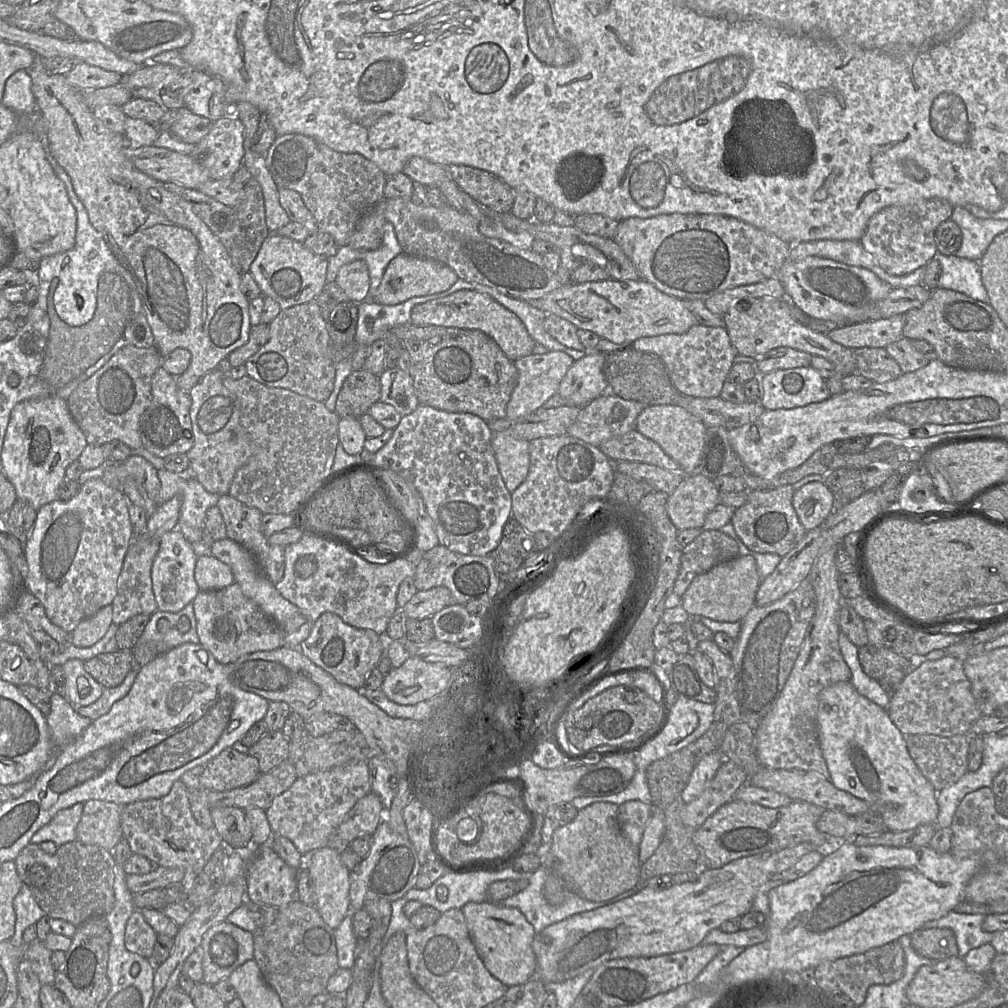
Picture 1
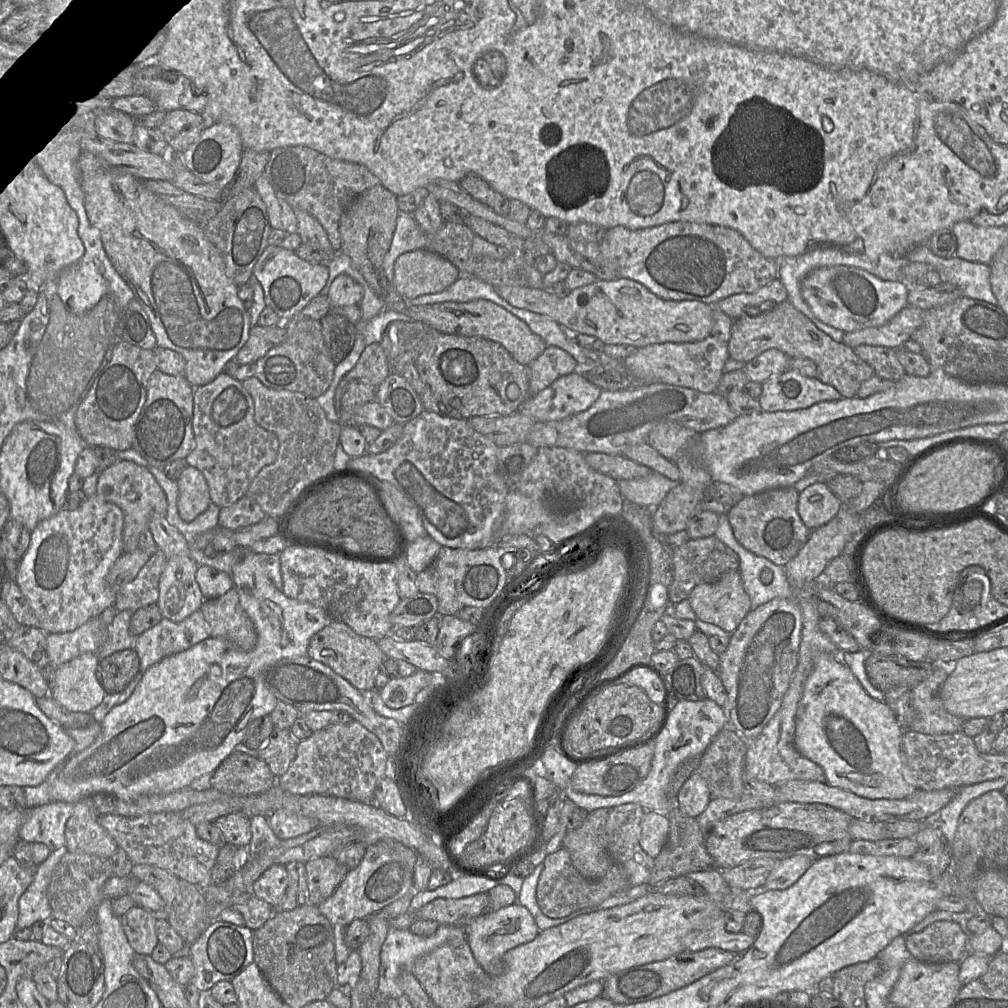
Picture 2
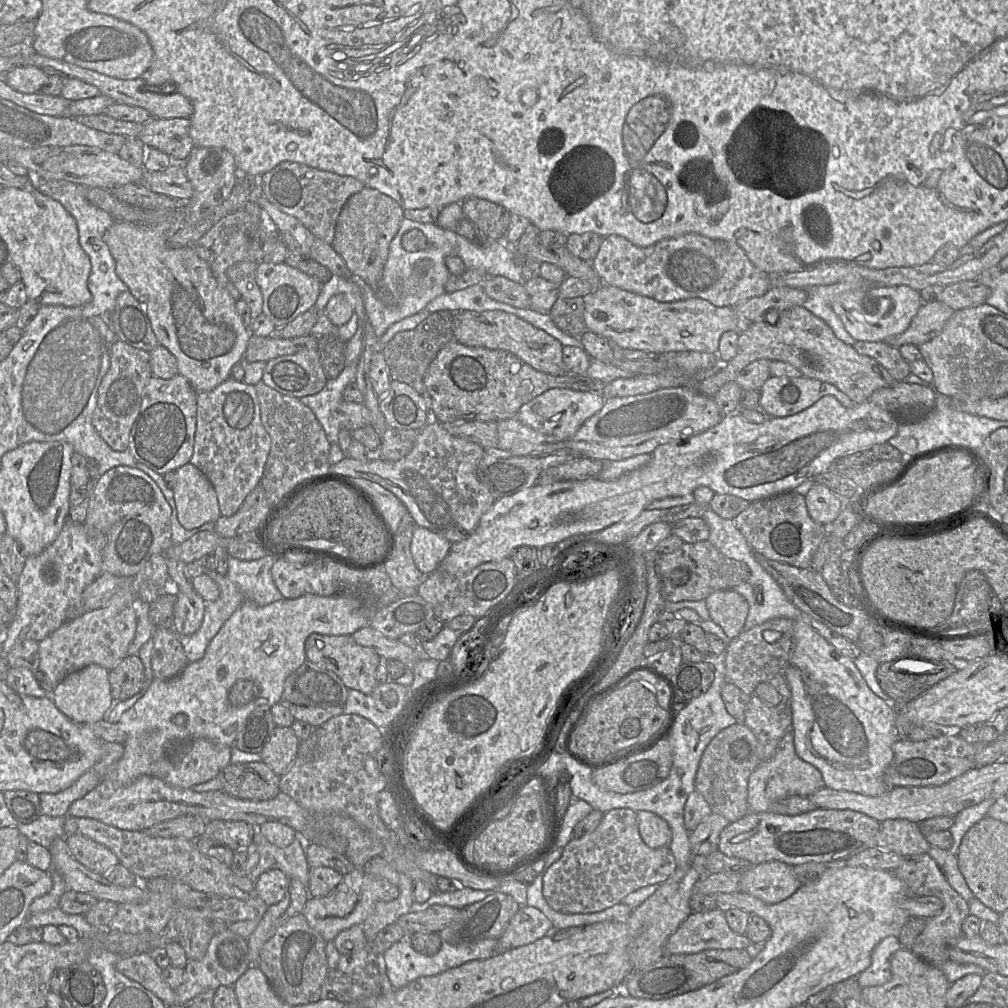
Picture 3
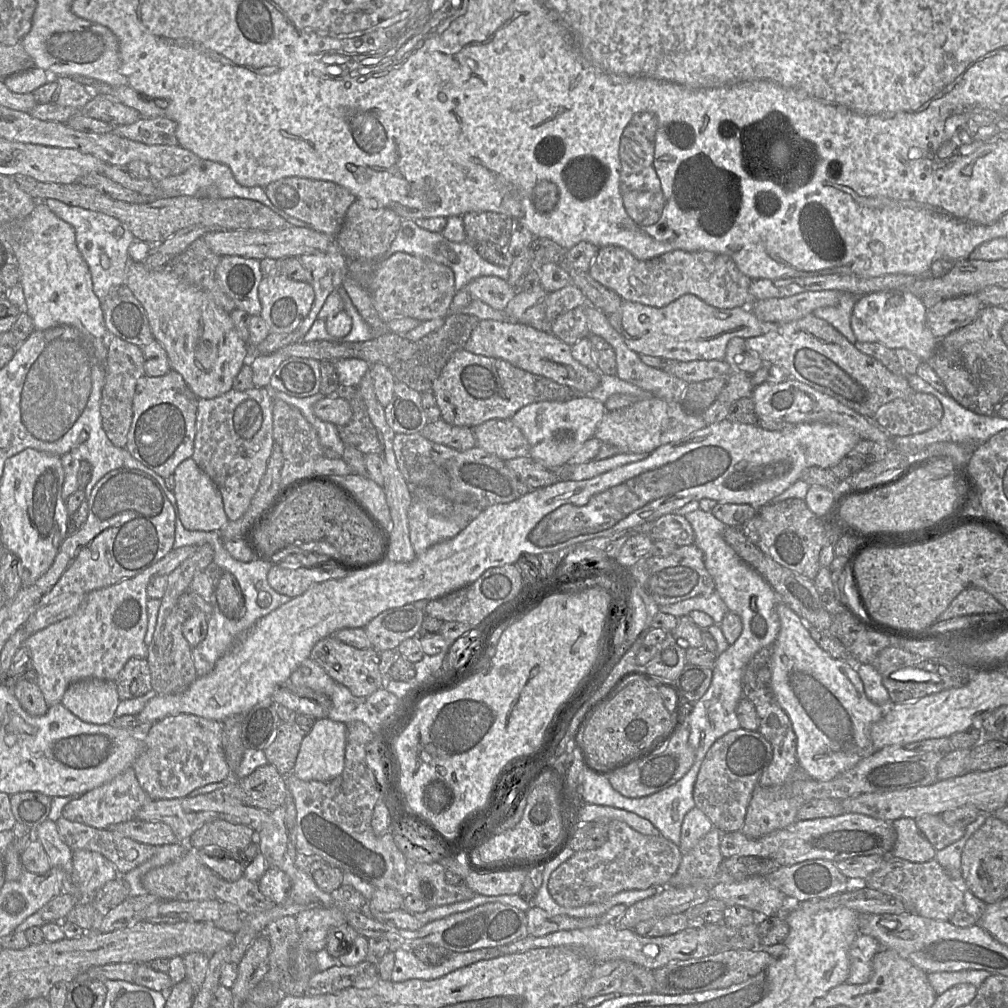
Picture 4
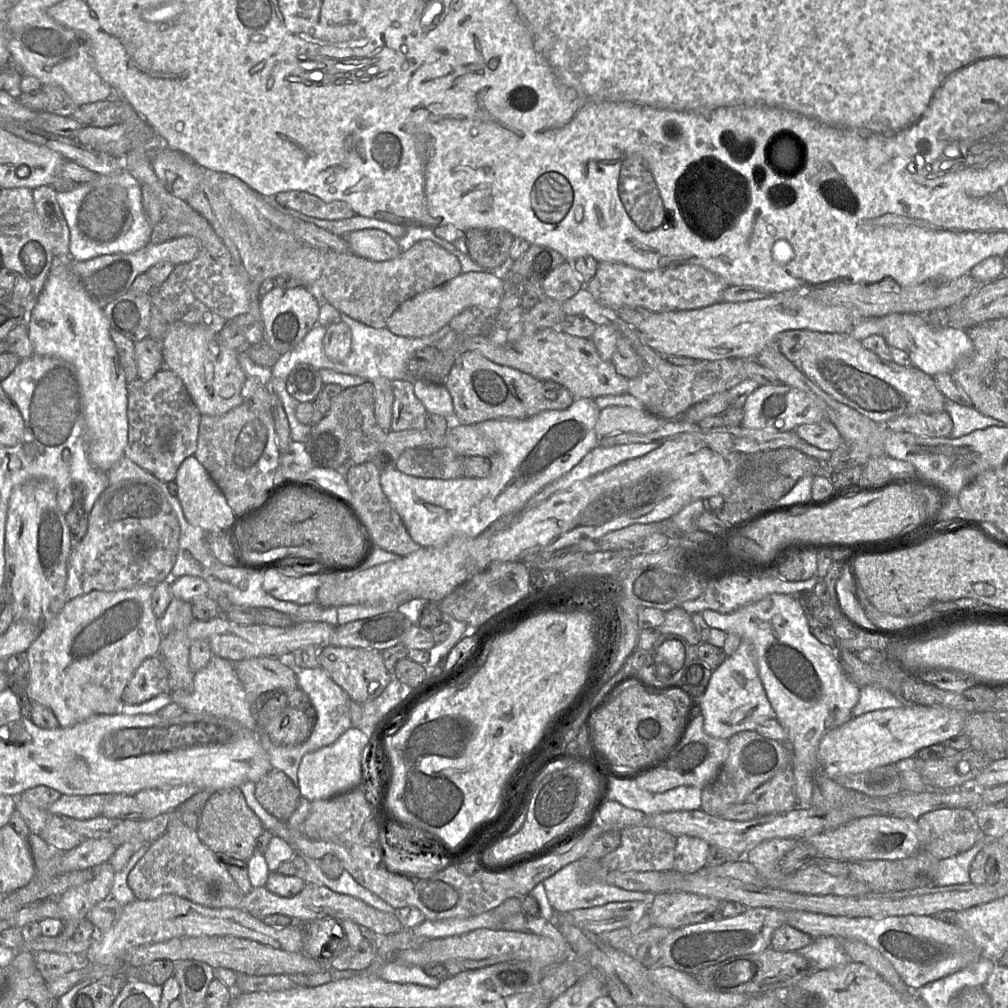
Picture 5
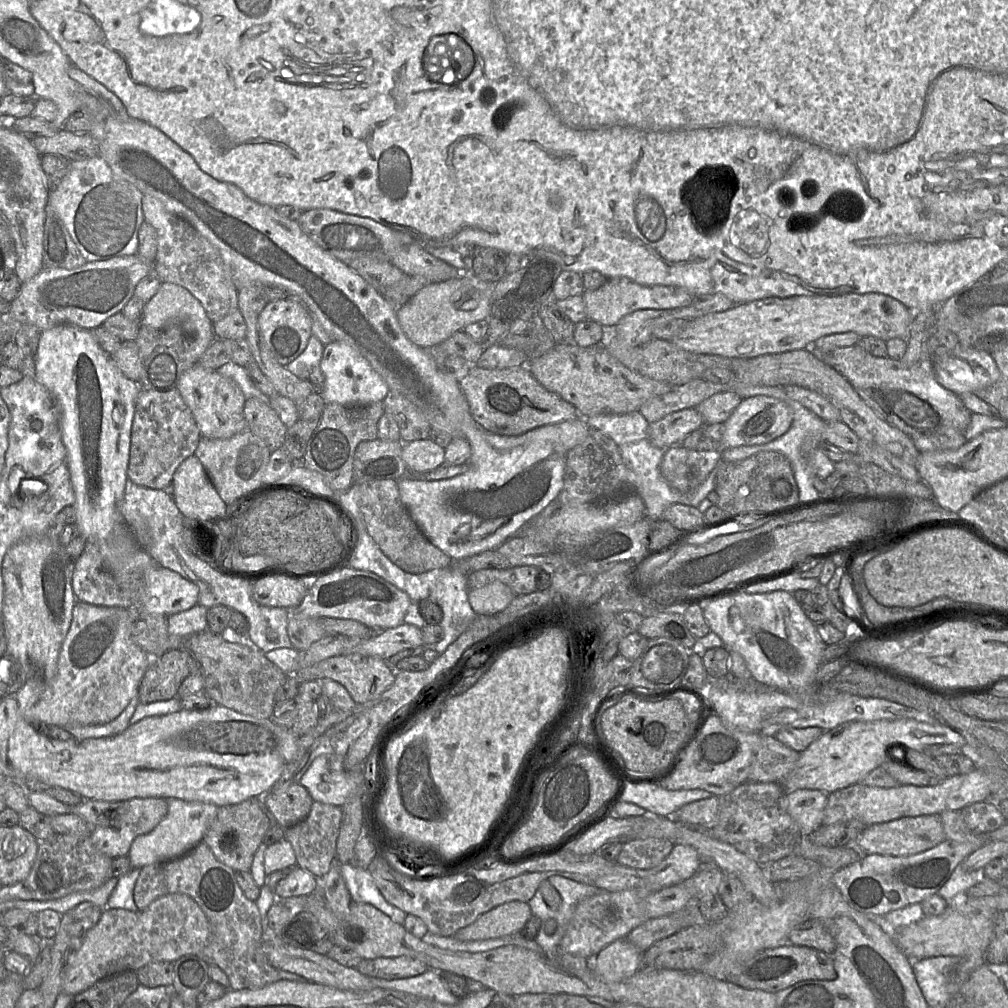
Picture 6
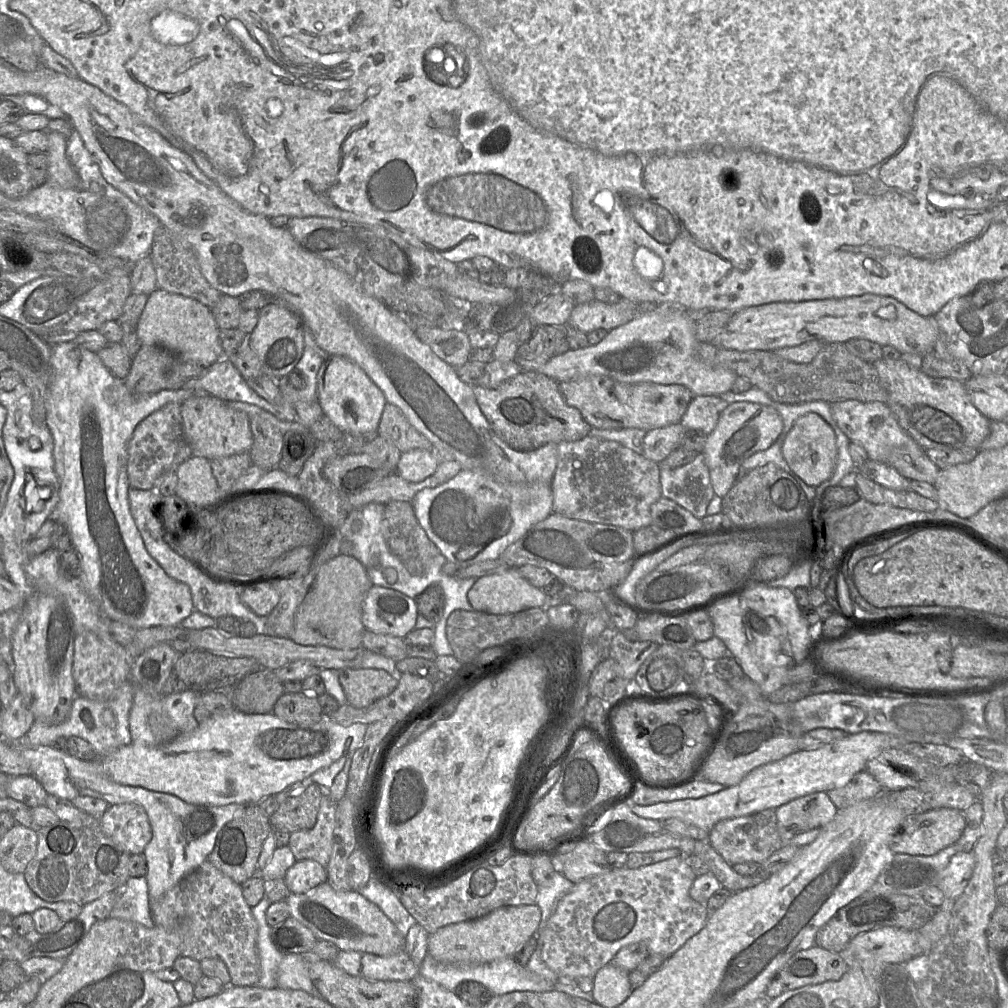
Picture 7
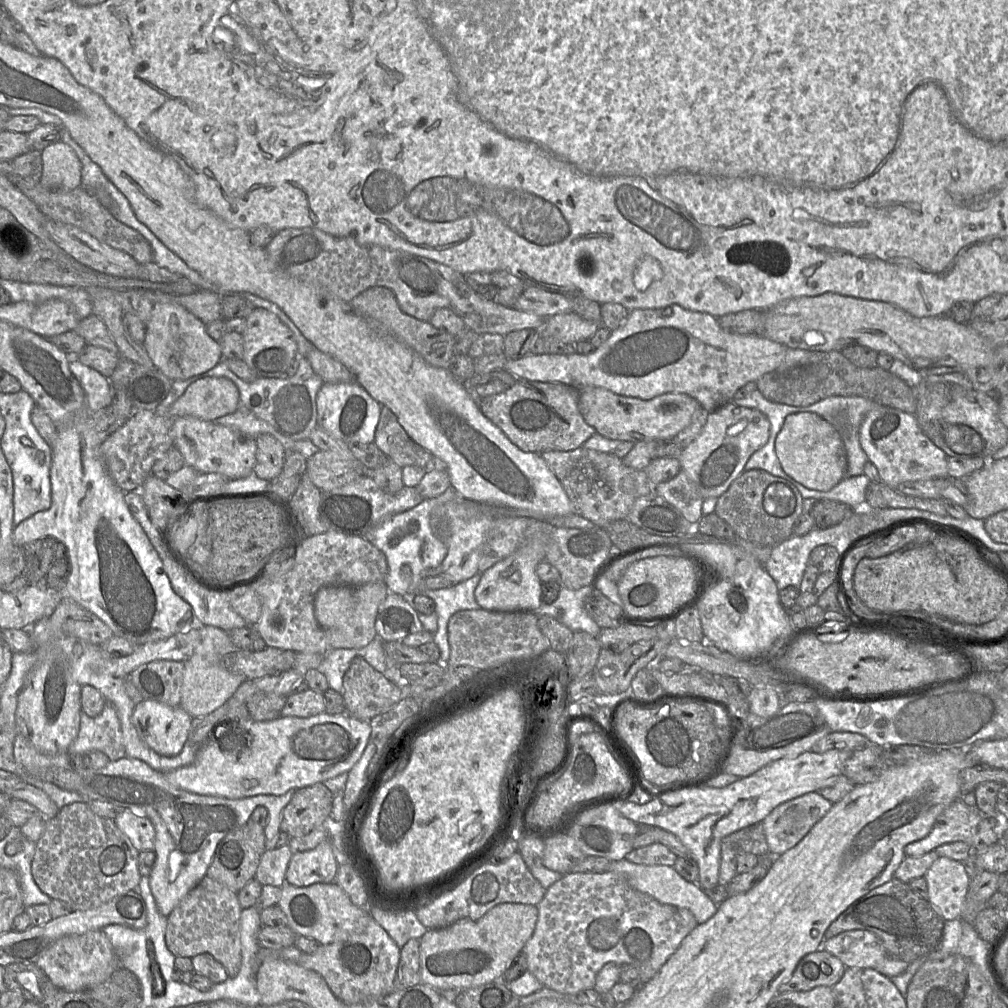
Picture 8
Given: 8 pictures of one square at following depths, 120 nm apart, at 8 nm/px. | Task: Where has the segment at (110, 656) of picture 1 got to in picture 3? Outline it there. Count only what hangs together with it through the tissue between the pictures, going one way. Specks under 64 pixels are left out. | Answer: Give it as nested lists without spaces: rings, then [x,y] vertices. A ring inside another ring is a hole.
[[[127,655],[108,672],[111,696],[116,701],[126,700],[138,693],[144,683],[144,665],[139,655]]]

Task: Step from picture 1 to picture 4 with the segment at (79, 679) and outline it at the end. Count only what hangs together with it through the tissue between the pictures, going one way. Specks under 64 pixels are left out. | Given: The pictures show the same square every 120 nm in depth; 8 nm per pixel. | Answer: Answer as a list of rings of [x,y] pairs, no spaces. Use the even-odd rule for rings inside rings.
[[[91,678],[72,683],[65,691],[61,704],[83,722],[108,724],[114,720],[120,701],[114,681]]]

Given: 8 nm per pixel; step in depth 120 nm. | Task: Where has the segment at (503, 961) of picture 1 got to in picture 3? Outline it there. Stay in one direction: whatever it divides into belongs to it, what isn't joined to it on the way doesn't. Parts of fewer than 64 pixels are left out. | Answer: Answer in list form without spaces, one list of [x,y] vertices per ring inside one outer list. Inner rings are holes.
[[[520,907],[498,942],[500,951],[530,944],[554,930],[552,922],[537,908]]]

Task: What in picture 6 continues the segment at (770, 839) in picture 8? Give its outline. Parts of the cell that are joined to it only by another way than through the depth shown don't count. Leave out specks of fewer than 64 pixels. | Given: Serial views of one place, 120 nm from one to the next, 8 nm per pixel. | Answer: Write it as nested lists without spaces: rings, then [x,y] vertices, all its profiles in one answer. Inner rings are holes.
[[[799,789],[787,796],[788,813],[800,829],[801,837],[808,837],[823,823],[828,794],[820,790]]]

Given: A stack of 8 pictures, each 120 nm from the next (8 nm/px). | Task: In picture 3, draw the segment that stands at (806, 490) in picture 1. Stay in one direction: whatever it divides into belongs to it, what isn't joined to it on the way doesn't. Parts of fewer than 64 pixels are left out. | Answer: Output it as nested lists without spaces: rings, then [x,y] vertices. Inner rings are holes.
[[[817,483],[806,494],[805,501],[810,517],[826,527],[838,517],[845,505],[827,486]]]

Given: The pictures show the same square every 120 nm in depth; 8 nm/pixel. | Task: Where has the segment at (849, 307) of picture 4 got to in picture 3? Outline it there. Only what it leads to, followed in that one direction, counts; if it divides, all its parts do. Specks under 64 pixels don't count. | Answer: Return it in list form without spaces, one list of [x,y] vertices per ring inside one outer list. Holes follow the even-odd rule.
[[[841,282],[805,288],[807,290],[807,299],[803,306],[815,316],[821,318],[832,329],[838,339],[853,346],[856,340],[847,332],[841,319],[833,311],[832,303],[837,295],[865,284],[868,283]]]

